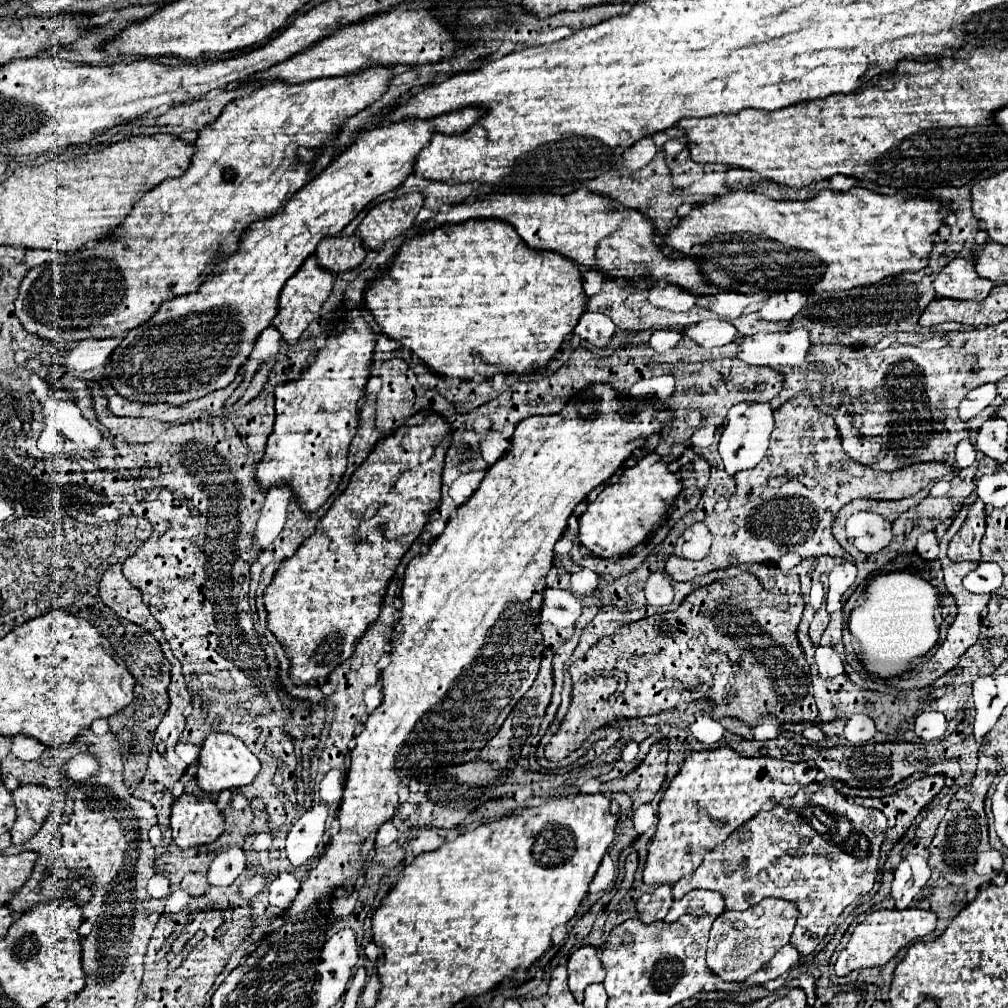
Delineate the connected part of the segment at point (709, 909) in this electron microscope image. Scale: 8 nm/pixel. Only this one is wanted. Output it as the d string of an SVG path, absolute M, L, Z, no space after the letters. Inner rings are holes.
M692 890L682 900L674 900L664 922L676 922L684 914L714 914L724 912L724 898L712 890Z

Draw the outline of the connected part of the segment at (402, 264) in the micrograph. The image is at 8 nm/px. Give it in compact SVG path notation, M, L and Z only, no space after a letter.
M468 220L462 224L446 224L440 226L436 230L418 234L414 238L408 238L392 266L388 272L382 272L382 276L378 276L376 280L372 280L366 286L364 292L364 306L366 310L372 314L372 318L382 326L384 334L390 336L392 340L398 340L404 348L412 350L432 372L442 374L442 376L454 376L454 378L466 378L472 380L474 376L482 376L482 378L492 378L494 374L510 374L510 372L518 372L518 374L530 374L530 372L538 372L538 370L546 370L548 362L554 358L554 354L560 350L562 342L574 332L580 316L586 310L586 294L584 294L584 286L580 280L580 266L556 252L544 252L544 250L532 250L524 244L524 240L518 236L518 232L504 220Z

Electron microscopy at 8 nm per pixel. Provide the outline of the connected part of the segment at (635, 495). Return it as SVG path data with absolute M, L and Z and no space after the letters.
M656 452L644 456L636 466L626 468L622 482L608 484L598 498L588 504L588 510L580 516L580 544L600 558L622 556L650 536L654 526L664 520L682 488L678 476L670 472L668 464Z

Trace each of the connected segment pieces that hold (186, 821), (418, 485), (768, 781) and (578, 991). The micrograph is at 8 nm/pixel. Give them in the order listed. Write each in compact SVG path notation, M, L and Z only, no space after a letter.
M182 794L172 804L172 836L182 850L214 842L224 832L224 816L210 800Z
M420 410L392 434L394 436L378 440L366 462L352 474L348 488L318 520L316 532L304 540L292 558L280 564L274 580L264 592L268 628L280 640L286 656L290 658L290 676L294 684L308 684L326 678L338 664L352 656L354 646L380 614L386 588L396 572L396 566L428 524L428 514L440 506L444 456L452 442L448 422L434 410Z
M722 746L710 752L692 752L684 760L680 772L670 782L668 790L660 800L658 826L648 848L646 868L642 872L644 884L648 886L674 884L680 878L690 876L700 866L704 854L710 852L716 844L724 842L738 826L752 820L762 808L774 808L784 798L794 796L802 786L814 782L816 774L818 774L818 768L816 764L812 764L812 760L792 764L792 762L782 762L772 758L742 758L730 746Z
M594 946L578 948L568 960L568 976L570 976L568 986L570 986L570 992L574 994L576 1002L582 1004L586 986L602 982L604 974L606 972L602 968L602 962L600 962Z

